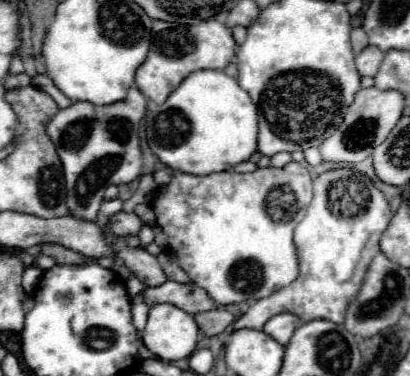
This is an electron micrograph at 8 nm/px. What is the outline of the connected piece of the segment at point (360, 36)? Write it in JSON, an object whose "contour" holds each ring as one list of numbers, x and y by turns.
{"contour":[[357,27,357,29,351,31,351,45,353,45,353,53,355,55,359,55,365,47,369,47,367,35,365,35,365,31,361,27]]}

